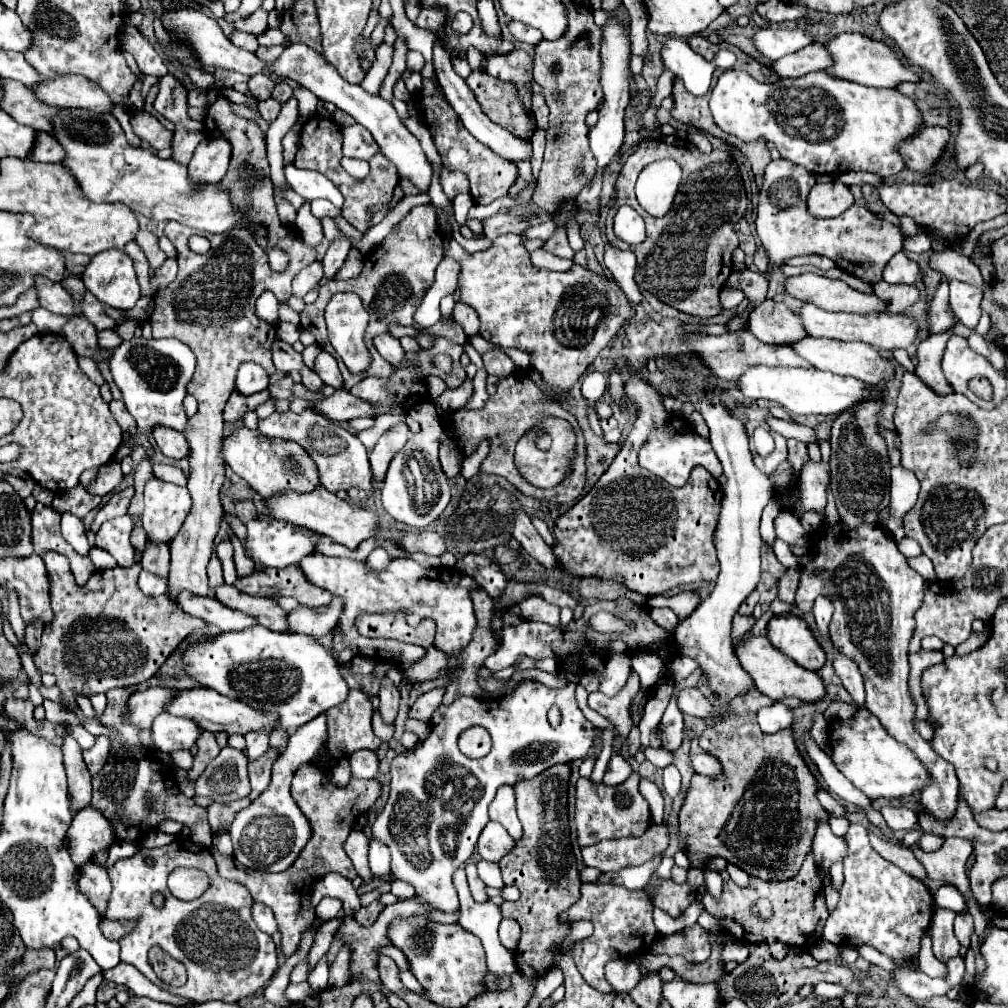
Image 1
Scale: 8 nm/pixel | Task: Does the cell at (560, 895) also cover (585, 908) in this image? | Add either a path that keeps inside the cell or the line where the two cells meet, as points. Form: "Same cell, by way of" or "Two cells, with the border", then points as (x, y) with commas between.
Two cells, with the border (562, 941), (570, 930), (566, 924), (558, 921), (558, 915), (567, 911), (578, 902), (578, 899), (581, 897), (581, 884), (583, 882)

